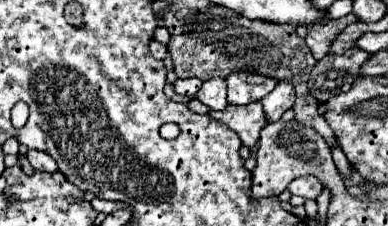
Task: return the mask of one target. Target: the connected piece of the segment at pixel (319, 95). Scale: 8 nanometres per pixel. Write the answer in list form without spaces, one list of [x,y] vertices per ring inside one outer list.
[[[352,48],[348,50],[348,54],[340,56],[328,54],[314,66],[310,74],[308,82],[310,94],[314,94],[318,102],[326,102],[340,92],[348,92],[352,84],[362,76],[360,74],[362,64],[370,60],[370,56],[372,54],[366,54],[360,48]]]

